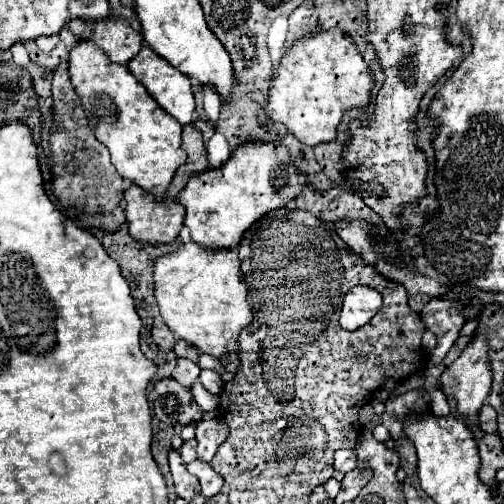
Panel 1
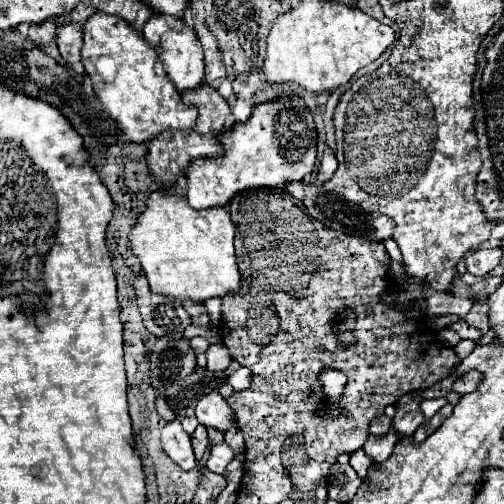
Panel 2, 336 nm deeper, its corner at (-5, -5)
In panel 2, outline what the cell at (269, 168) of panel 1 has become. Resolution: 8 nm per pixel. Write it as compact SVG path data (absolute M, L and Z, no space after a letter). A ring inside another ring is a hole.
M286 95L286 97L276 97L272 101L254 105L252 115L244 123L236 123L230 131L222 133L218 141L224 147L224 153L214 159L194 159L188 169L188 201L194 209L208 209L208 207L218 207L218 205L228 205L230 199L252 187L276 187L284 181L296 179L302 181L304 175L314 171L316 163L316 125L312 119L312 113L308 111L306 103L298 95Z

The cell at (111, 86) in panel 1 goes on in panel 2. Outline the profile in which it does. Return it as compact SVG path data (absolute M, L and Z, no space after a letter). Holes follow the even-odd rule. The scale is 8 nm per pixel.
M94 13L84 23L82 63L94 81L96 97L114 121L122 125L124 135L134 143L146 143L162 131L184 131L196 123L196 107L184 105L176 85L164 73L160 57L142 33L136 33L120 17L108 13Z

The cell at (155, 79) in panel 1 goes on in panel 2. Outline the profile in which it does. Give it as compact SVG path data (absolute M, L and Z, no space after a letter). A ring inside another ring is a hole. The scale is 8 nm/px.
M154 13L150 17L150 21L144 25L142 33L160 53L160 61L164 63L164 69L166 69L168 77L174 81L178 91L194 89L202 83L202 79L204 79L204 49L196 37L194 27L188 21L172 17L172 15Z

